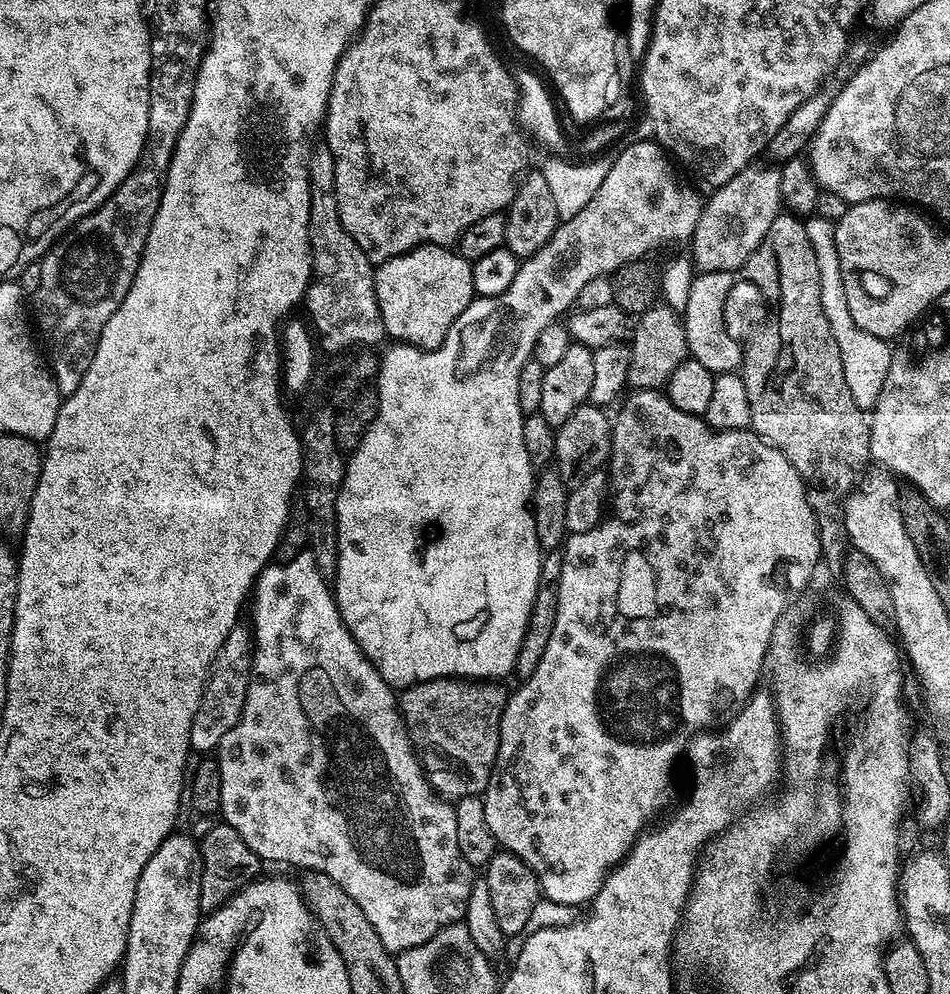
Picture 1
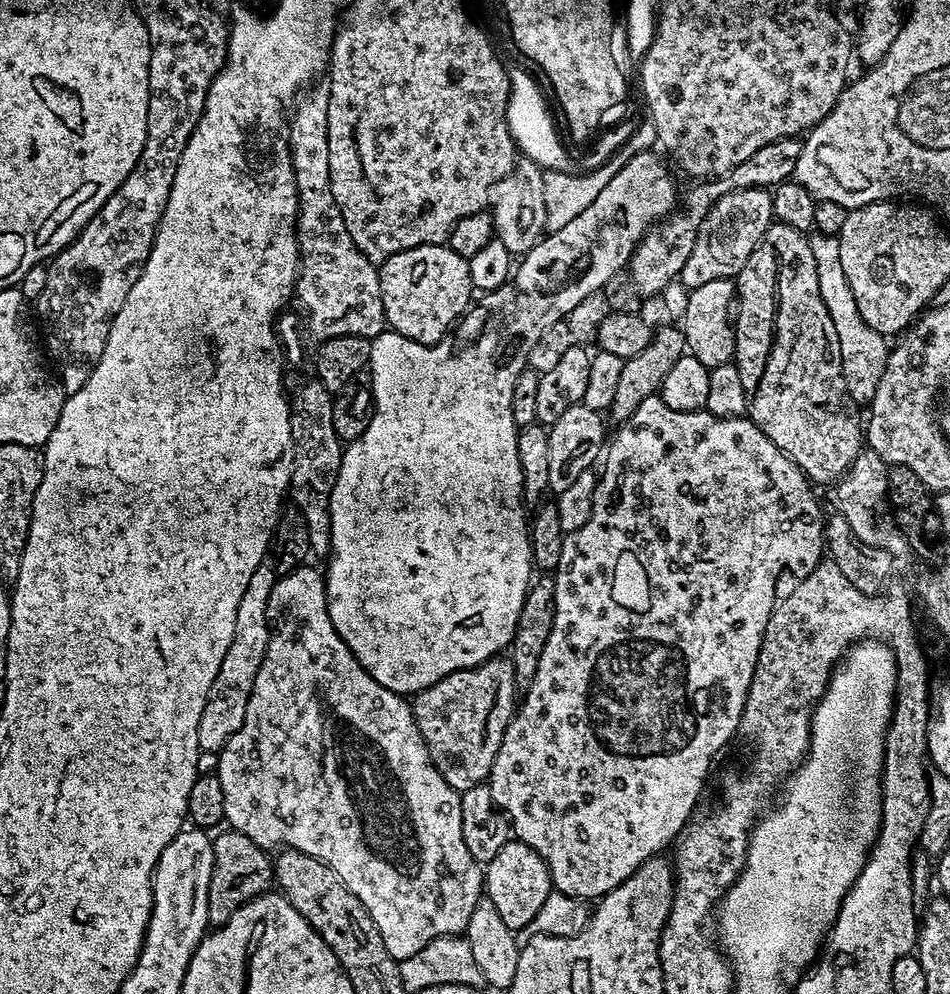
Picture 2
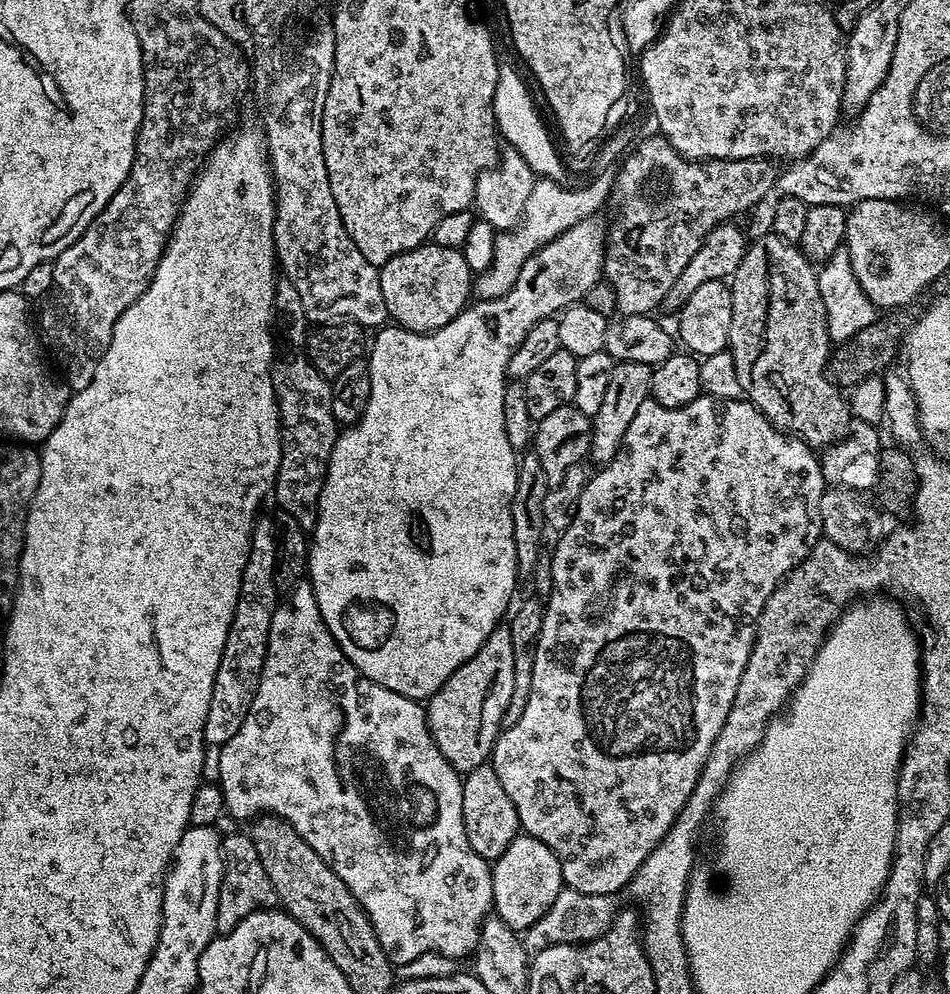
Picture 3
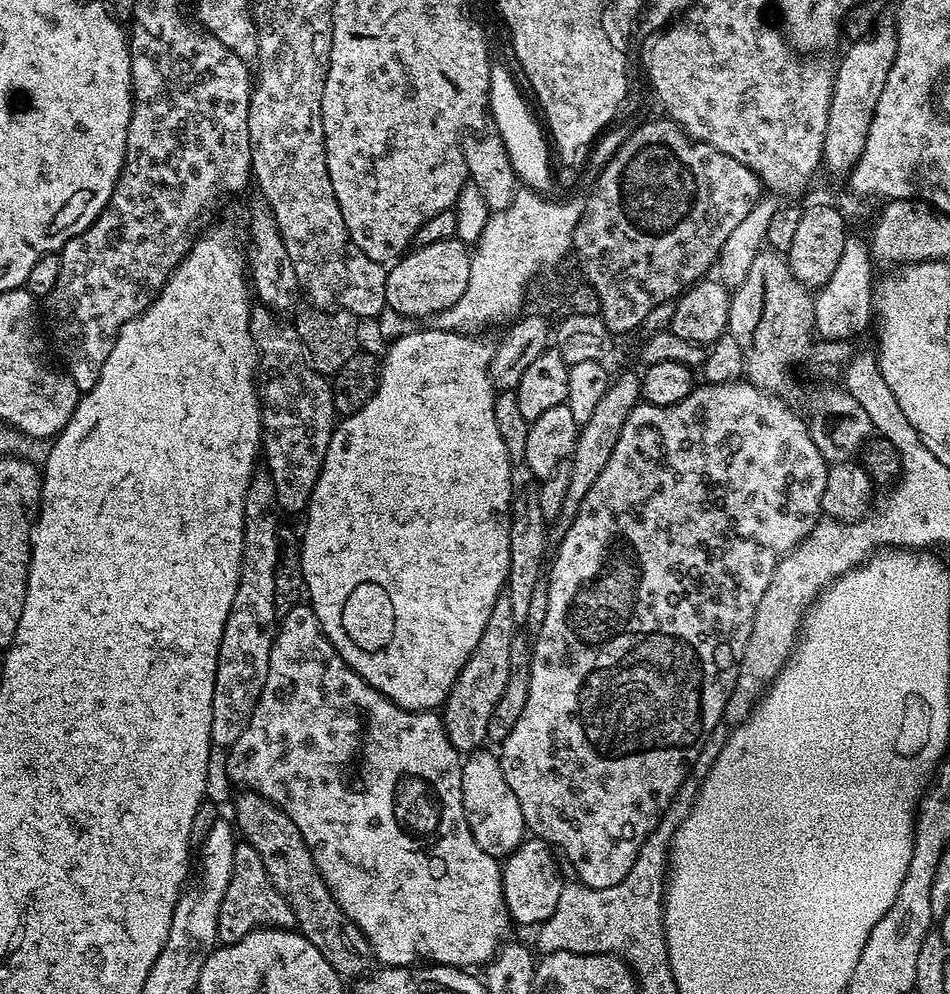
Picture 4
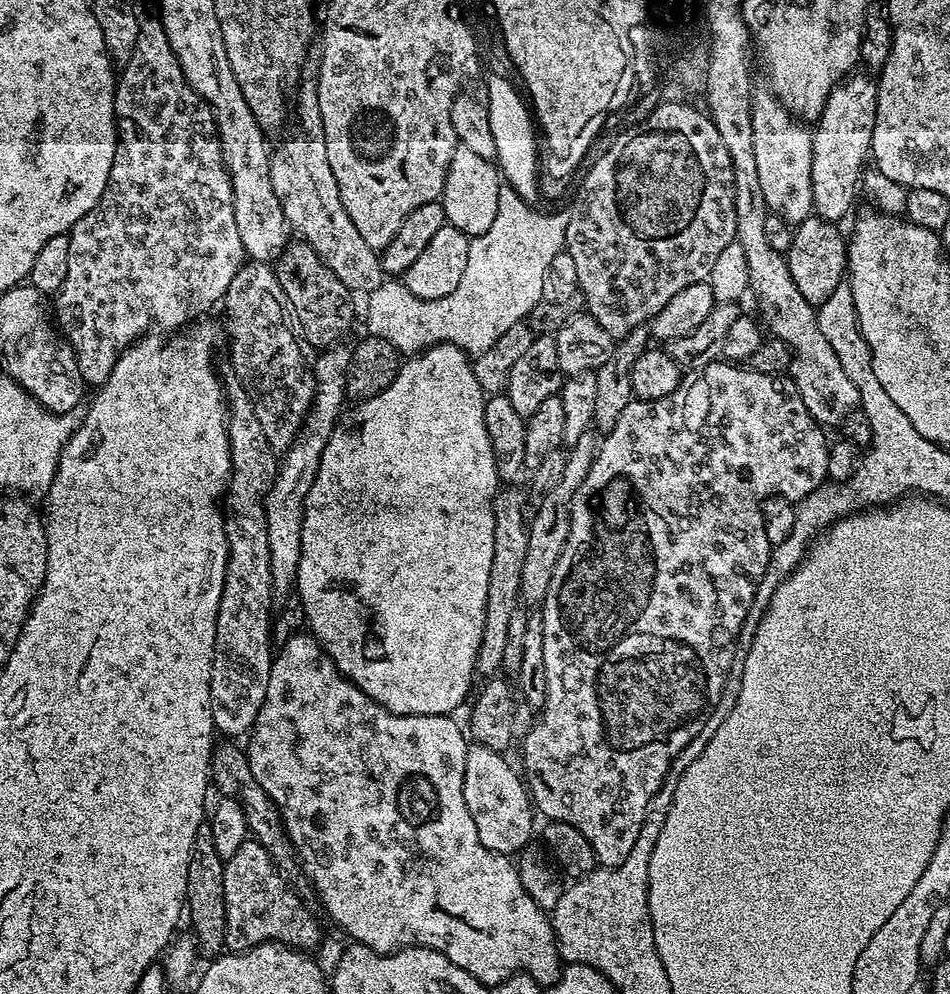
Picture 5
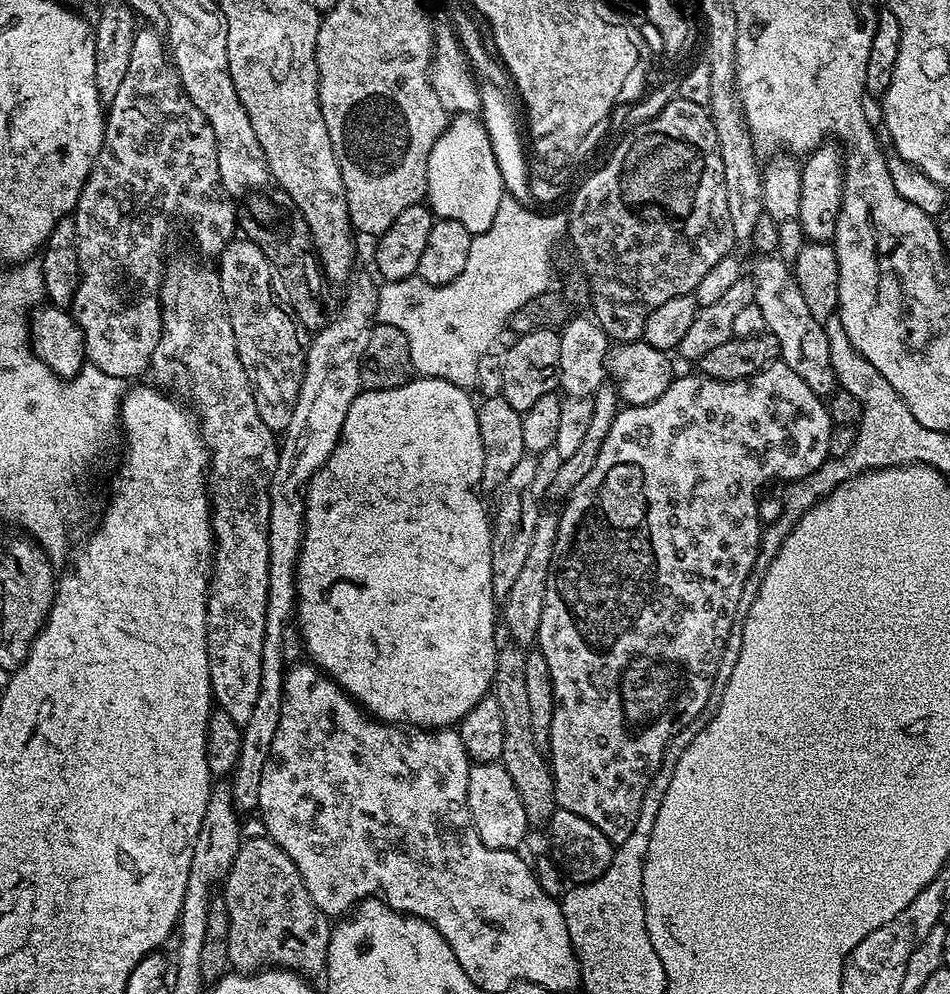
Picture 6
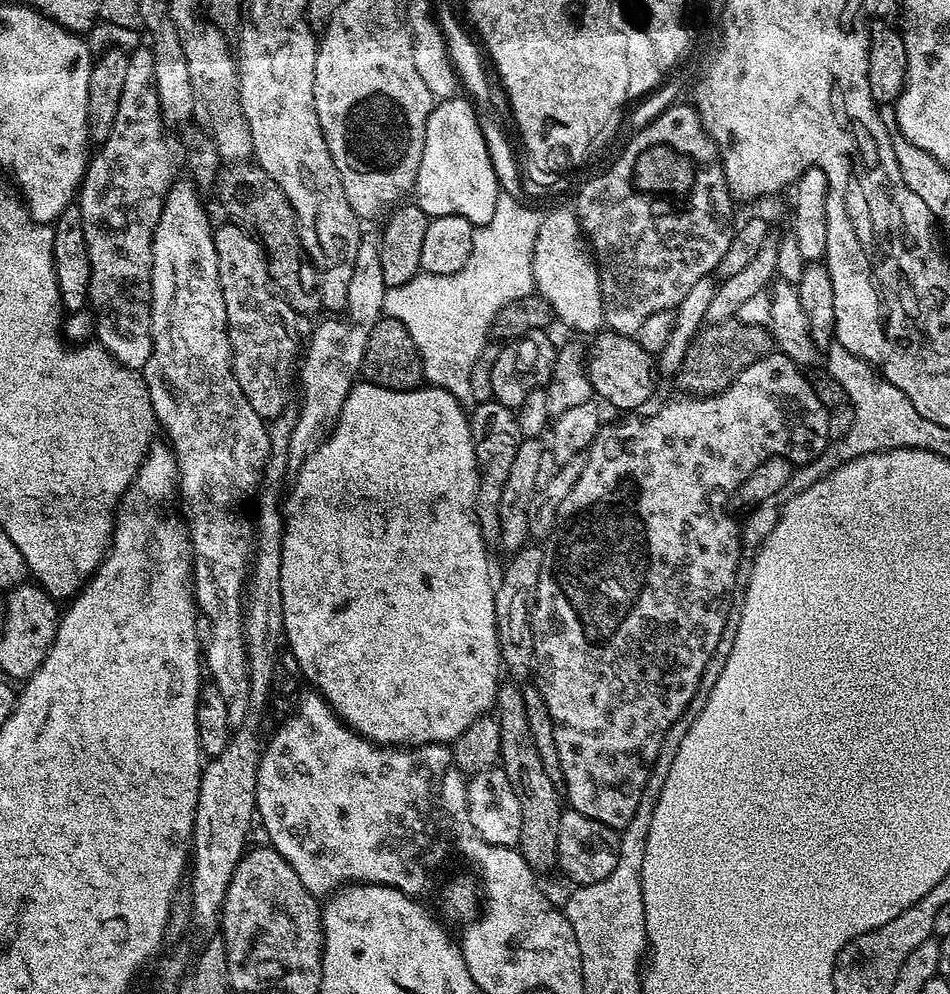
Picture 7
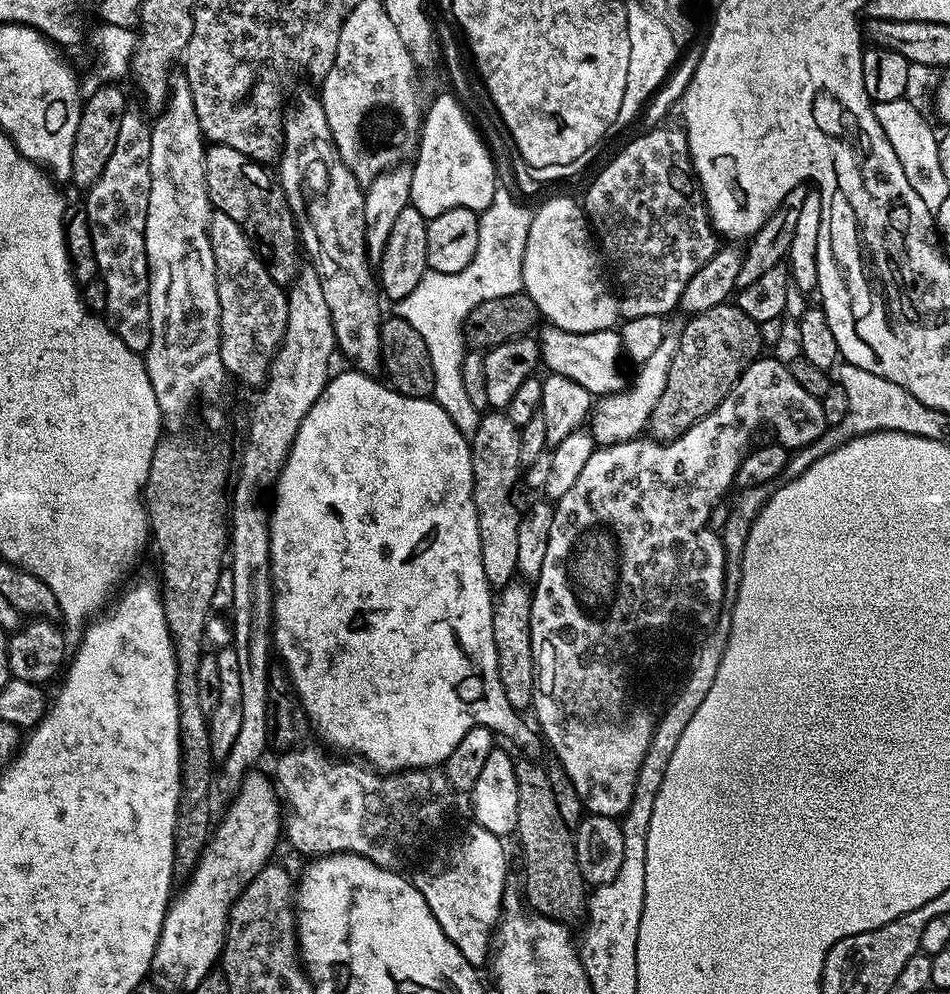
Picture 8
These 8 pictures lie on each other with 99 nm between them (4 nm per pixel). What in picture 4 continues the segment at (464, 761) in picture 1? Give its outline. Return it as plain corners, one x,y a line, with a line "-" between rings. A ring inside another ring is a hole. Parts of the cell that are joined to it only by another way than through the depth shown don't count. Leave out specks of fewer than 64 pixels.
502,594
494,602
490,618
486,618
486,627
482,630
482,638
478,638
478,646
474,646
466,666
462,666
456,675
454,686
442,705
444,728
450,742
461,754
477,751
483,745
480,743
488,740
490,714
494,714
494,706
498,698
502,698
502,690
506,690
506,682
510,678
510,645
517,634
510,598

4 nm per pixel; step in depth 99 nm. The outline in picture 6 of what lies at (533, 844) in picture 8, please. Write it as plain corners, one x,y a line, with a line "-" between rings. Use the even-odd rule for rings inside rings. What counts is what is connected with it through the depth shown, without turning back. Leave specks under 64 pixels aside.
519,646
501,647
496,653
494,666
494,695
498,702
498,711
502,713
502,754
499,763
503,764
510,782
522,798
522,810
526,810
529,825
547,825
558,807
556,796
552,792
552,770
545,753
534,742
534,733
530,730
530,697
526,691
525,649

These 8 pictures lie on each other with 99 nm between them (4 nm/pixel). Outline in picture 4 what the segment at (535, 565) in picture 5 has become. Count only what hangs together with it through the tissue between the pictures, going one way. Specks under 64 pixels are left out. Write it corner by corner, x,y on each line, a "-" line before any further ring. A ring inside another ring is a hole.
624,372
621,376
613,375
606,394
602,394
598,407
594,409
594,415
585,424
581,424
576,445
570,457
569,489
566,490
565,501
562,502
562,510
547,529
547,537
551,543
559,544
569,532
573,518
577,516
590,486
597,481
602,470
606,470
606,462
610,462
610,454
614,454
614,446
618,446
618,434
622,434
622,426
626,426
626,418
630,418
630,414
641,400
640,376
637,373

